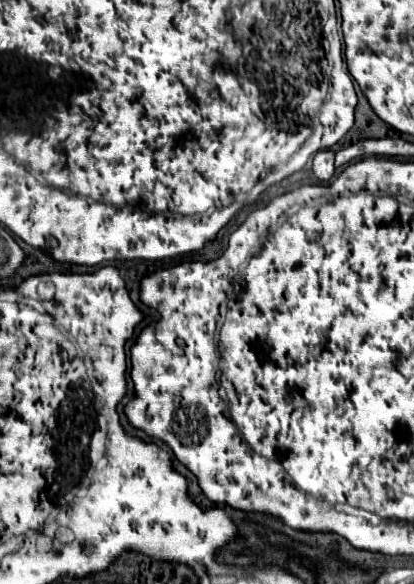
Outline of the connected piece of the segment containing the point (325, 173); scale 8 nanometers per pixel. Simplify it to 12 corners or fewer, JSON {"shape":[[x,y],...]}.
{"shape":[[319,151],[313,157],[311,173],[327,183],[335,175],[333,153]]}

